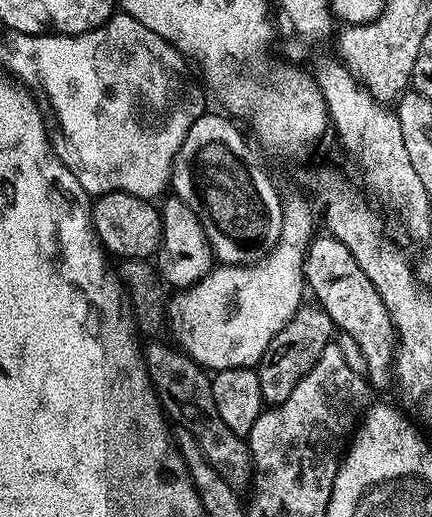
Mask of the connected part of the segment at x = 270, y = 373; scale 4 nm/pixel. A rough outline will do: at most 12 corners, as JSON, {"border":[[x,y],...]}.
{"border":[[300,305],[257,372],[264,406],[280,405],[332,344],[335,324]]}

